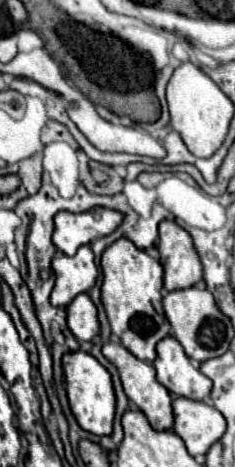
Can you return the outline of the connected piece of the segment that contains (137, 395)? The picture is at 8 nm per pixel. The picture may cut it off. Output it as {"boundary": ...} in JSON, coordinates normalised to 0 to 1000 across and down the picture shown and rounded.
{"boundary":[[[460,732],[434,741],[434,758],[502,788],[502,801],[511,801],[511,814],[519,814],[519,827],[528,827],[528,839],[536,848],[621,887],[638,912],[655,921],[723,921],[732,908],[740,908],[740,887],[732,887],[732,848],[723,839],[664,814],[664,797],[655,797],[655,784],[638,775],[613,775],[613,771],[587,771],[570,758],[553,758],[519,737],[485,737],[485,732]]]}

